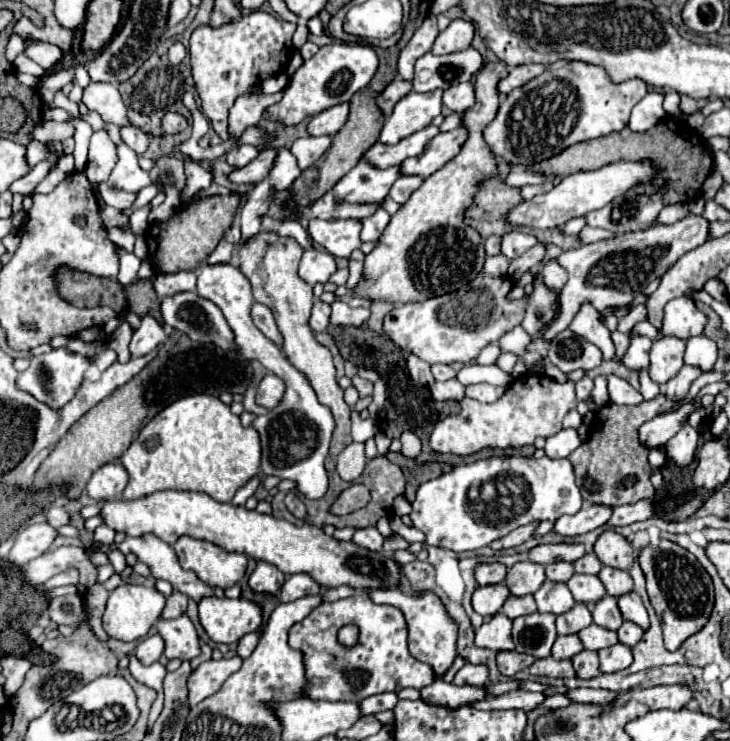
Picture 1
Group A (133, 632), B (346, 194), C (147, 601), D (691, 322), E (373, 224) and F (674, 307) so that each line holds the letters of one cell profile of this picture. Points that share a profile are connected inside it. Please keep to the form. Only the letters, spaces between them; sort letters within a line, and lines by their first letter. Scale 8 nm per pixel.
A C
B
D F
E

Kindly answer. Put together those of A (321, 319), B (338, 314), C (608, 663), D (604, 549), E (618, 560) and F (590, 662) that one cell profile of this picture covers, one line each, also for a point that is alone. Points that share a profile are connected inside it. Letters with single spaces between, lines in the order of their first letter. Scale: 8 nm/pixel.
A
B
C
D E
F

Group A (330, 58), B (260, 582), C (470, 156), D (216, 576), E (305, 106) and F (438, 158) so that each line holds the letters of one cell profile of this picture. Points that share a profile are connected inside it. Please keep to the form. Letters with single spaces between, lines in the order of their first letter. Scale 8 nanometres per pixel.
A E
B
C
D
F

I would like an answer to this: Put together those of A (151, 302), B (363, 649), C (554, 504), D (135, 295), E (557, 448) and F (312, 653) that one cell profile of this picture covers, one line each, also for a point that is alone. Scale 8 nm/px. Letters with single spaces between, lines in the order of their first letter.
A D
B F
C
E

